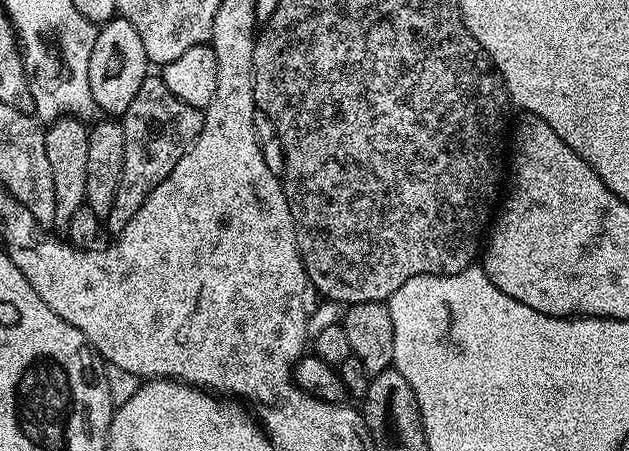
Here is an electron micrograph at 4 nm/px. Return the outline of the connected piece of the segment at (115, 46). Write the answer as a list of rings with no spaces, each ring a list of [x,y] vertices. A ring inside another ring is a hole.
[[[114,18],[98,31],[95,48],[91,53],[90,86],[94,102],[106,117],[124,117],[127,106],[131,106],[135,94],[139,94],[139,86],[143,86],[150,72],[147,50],[143,50],[139,30],[135,30],[131,22]]]

